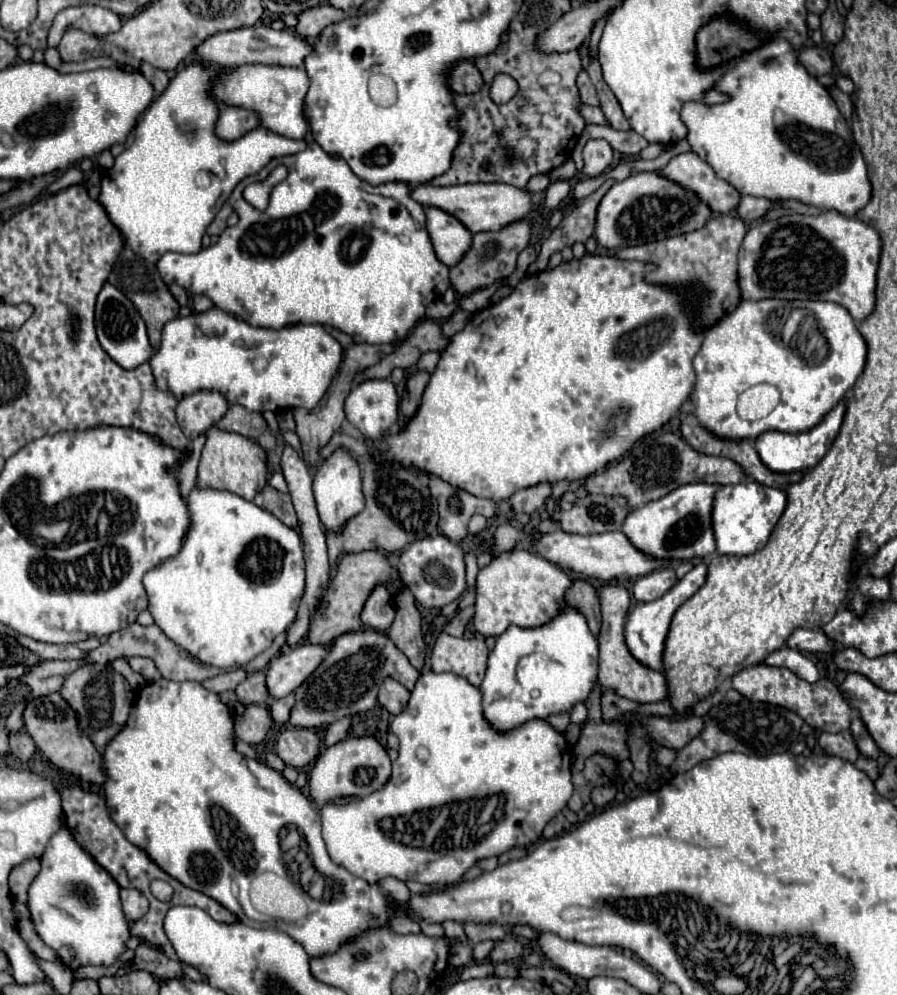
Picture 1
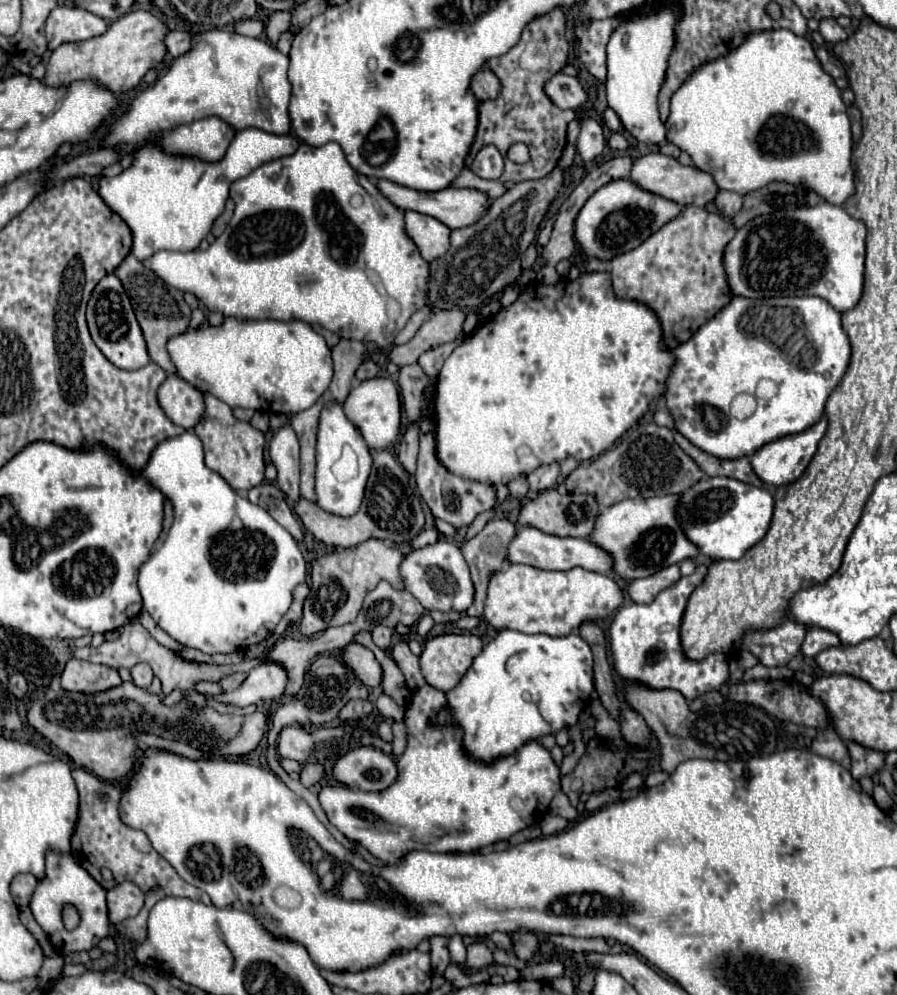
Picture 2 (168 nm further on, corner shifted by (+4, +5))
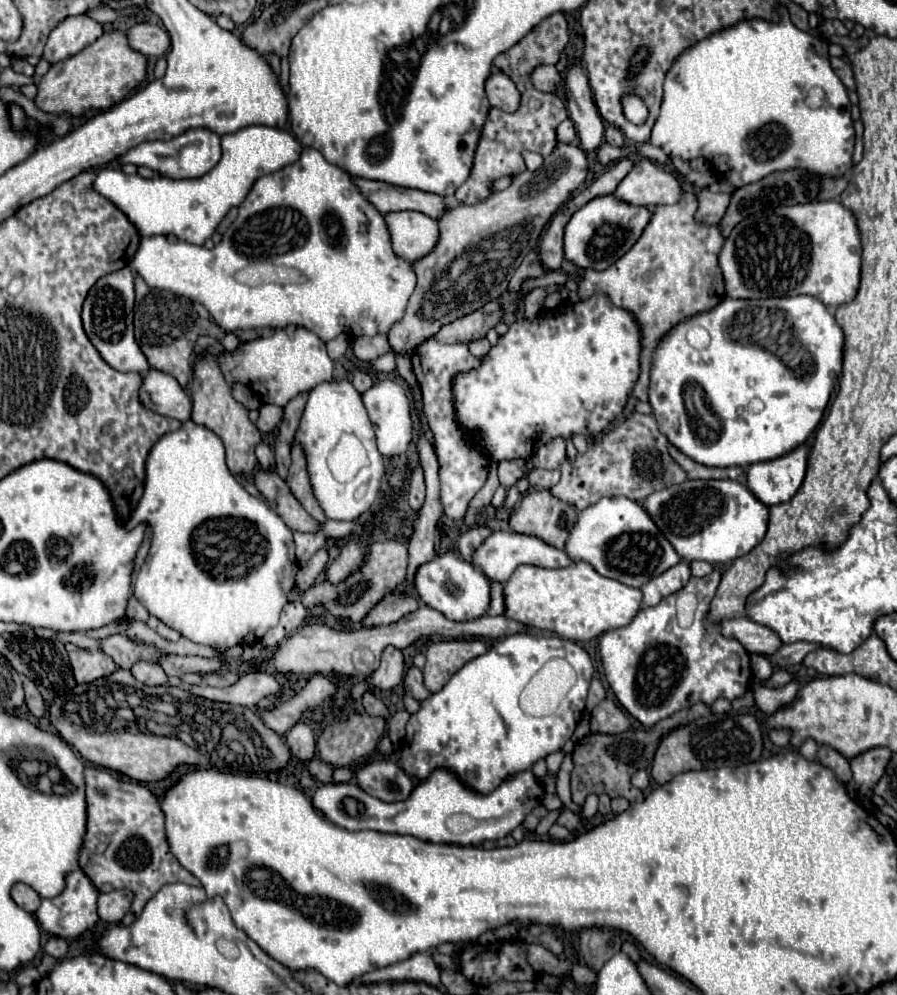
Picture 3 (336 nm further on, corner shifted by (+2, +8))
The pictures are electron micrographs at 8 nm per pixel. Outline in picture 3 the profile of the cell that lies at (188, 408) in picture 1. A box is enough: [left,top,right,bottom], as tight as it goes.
[139,370,191,422]

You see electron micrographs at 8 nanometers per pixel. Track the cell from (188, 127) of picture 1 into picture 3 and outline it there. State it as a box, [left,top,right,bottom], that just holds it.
[93,125,301,244]

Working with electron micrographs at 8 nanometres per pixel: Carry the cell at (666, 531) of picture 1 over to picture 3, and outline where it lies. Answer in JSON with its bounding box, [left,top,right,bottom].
[565,496,681,588]

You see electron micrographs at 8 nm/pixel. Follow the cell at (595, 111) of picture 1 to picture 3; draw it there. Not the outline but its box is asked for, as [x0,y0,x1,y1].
[531,66,563,92]

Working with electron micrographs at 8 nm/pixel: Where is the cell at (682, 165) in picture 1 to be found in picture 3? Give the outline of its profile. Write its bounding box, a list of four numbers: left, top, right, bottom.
[615,158,681,208]

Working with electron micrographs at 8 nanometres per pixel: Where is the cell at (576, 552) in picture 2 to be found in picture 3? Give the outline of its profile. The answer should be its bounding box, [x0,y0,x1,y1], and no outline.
[473,530,571,582]

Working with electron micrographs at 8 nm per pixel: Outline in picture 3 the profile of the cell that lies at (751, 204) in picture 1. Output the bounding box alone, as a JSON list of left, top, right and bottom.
[695,188,729,226]

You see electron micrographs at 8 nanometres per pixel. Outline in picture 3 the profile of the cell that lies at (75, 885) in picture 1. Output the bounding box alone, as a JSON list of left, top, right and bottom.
[35,870,99,938]

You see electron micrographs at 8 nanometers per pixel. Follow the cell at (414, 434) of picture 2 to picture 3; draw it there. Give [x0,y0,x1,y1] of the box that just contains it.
[409,468,425,512]

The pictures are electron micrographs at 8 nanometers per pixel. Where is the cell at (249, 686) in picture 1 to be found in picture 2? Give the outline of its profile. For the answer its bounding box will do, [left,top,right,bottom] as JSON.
[221,673,245,691]

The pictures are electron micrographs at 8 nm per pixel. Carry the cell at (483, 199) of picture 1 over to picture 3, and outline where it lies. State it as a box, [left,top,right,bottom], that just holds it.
[353,178,445,218]

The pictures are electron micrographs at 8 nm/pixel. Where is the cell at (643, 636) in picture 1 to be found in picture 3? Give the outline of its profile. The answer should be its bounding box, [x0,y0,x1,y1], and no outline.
[599,572,751,726]

